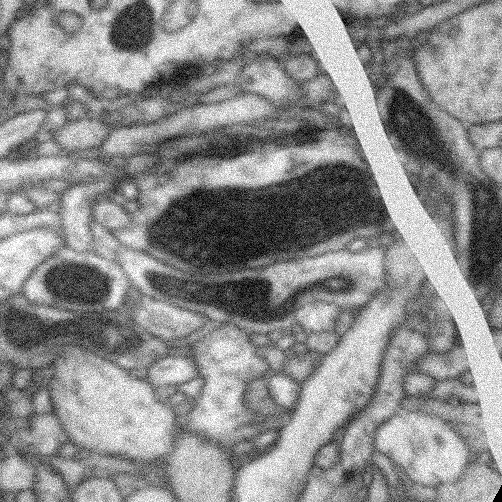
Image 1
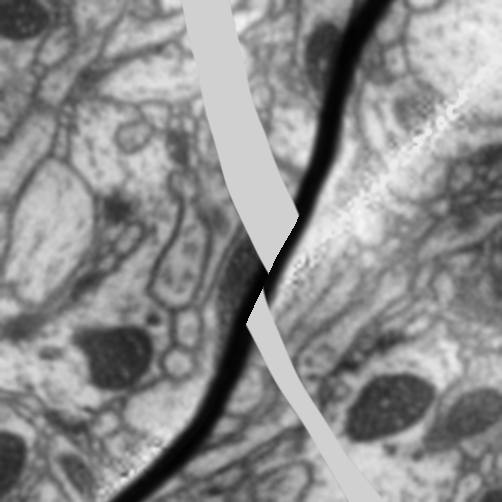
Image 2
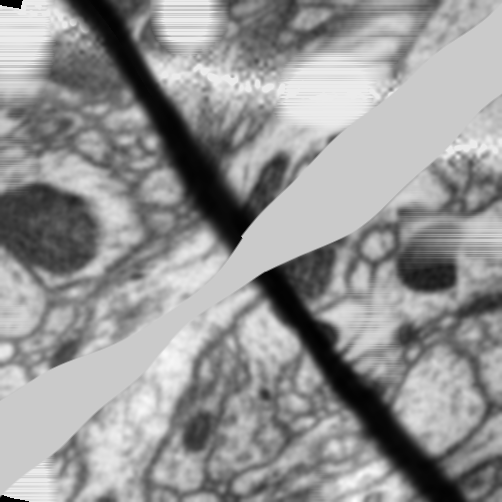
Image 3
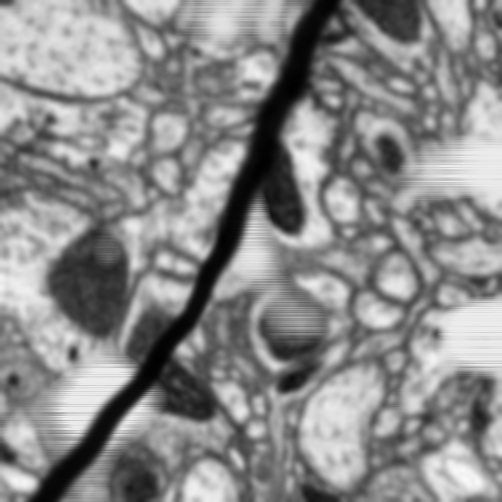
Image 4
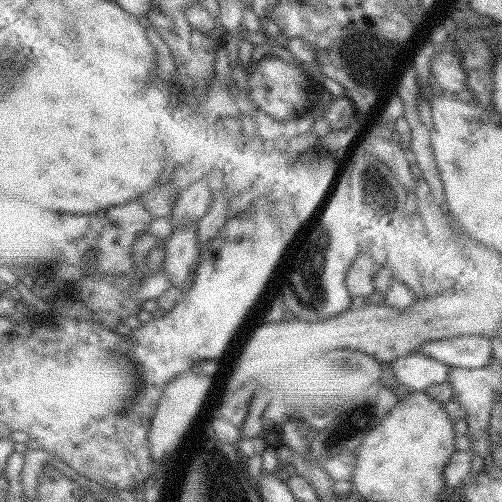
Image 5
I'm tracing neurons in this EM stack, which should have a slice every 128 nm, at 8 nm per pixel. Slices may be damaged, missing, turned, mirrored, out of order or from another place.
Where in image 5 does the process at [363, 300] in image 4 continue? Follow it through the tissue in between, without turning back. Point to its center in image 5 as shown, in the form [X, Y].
[415, 372]

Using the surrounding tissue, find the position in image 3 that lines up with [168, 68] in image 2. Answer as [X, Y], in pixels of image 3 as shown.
[305, 451]

